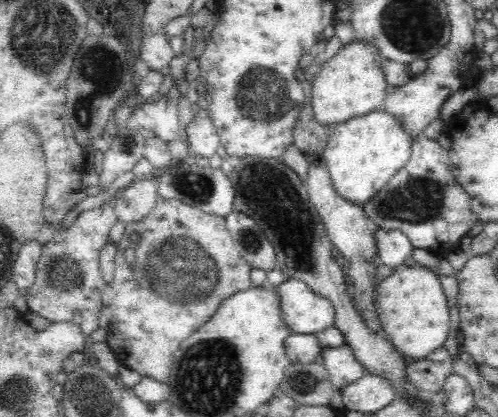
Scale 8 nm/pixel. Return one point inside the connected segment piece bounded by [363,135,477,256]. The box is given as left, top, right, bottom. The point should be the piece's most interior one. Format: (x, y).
(423, 199)

